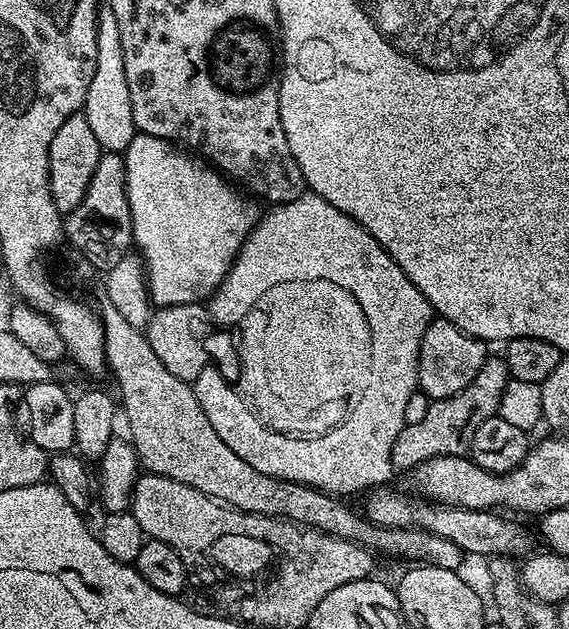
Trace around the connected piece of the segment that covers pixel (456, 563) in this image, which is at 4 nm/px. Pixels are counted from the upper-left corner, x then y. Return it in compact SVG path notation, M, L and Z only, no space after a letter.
M106 294L99 298L97 315L105 334L106 365L115 371L115 380L119 383L121 412L127 415L127 426L131 430L129 443L140 465L150 475L185 482L185 486L193 486L193 490L201 490L201 494L242 512L304 524L345 542L360 544L380 557L396 556L399 560L432 564L445 570L462 569L465 553L449 542L449 538L441 538L420 528L382 528L360 511L355 509L354 512L338 495L253 470L249 462L237 458L237 454L233 454L233 450L217 438L209 418L205 418L205 410L201 410L201 402L197 402L194 387L188 381L177 378L177 374L165 370L146 333L126 321Z

